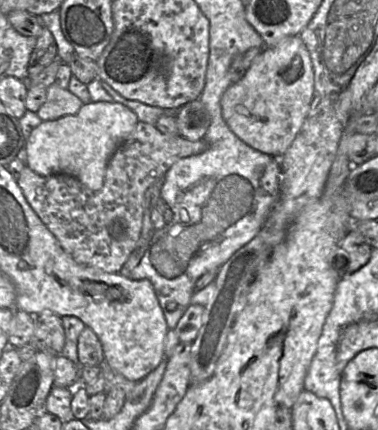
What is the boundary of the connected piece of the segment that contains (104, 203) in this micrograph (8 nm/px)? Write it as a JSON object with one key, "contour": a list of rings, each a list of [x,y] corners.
{"contour":[[[138,121],[134,131],[111,156],[100,191],[91,191],[70,175],[40,176],[26,164],[16,182],[30,207],[75,262],[100,269],[105,273],[119,273],[141,234],[142,206],[146,190],[160,178],[164,178],[170,167],[179,159],[199,154],[206,148],[207,143],[203,139],[190,141],[178,134],[163,134],[155,126]]]}

